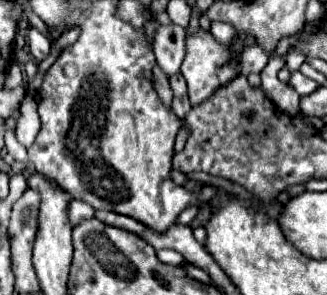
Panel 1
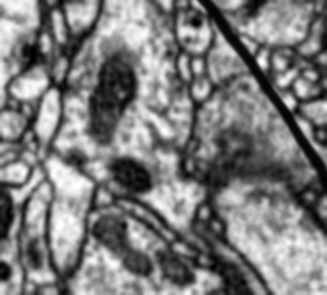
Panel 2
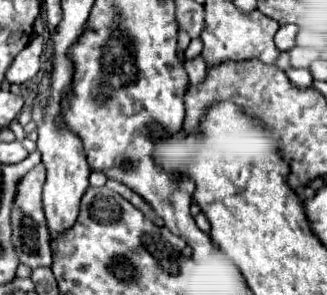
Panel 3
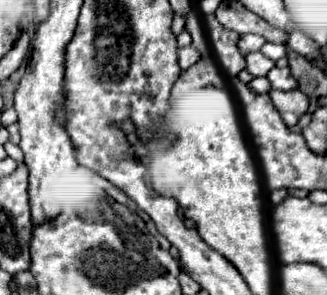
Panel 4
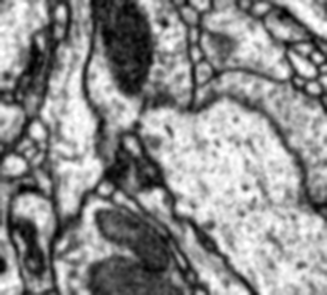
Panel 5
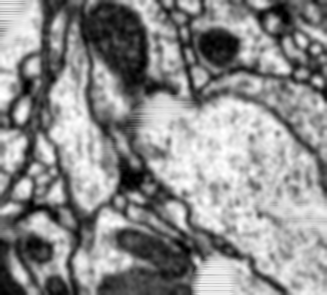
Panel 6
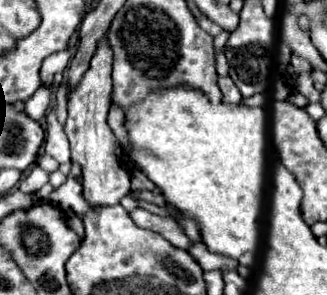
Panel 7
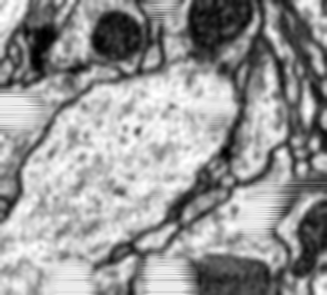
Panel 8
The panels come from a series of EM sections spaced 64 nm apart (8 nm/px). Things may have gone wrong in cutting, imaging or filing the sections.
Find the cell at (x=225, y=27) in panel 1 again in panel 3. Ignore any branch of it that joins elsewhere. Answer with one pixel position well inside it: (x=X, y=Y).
(x=247, y=1)

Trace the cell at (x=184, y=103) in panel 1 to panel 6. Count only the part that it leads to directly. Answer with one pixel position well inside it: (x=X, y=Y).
(x=200, y=76)

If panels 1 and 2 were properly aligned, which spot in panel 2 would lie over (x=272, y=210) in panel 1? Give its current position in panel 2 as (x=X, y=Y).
(x=296, y=200)

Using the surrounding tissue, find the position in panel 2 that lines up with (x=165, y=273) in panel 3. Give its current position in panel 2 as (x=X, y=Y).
(x=176, y=285)

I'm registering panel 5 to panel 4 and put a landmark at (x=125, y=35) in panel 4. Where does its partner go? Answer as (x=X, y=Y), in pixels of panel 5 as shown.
(x=137, y=56)

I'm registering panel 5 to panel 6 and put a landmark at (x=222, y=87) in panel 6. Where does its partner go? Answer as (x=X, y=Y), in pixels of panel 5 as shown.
(x=223, y=83)

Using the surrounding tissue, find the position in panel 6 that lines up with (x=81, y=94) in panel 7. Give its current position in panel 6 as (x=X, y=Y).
(x=65, y=94)

